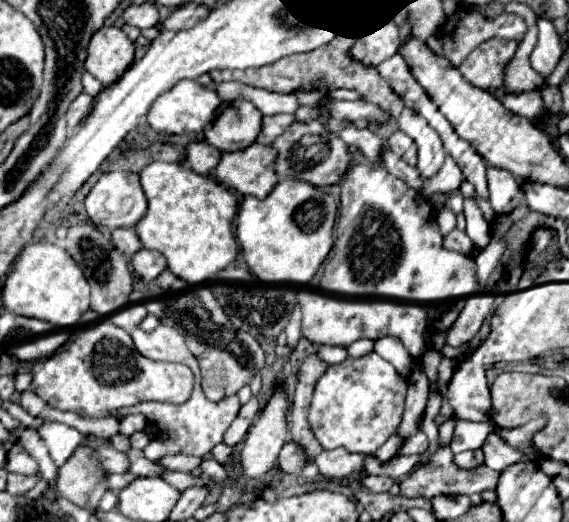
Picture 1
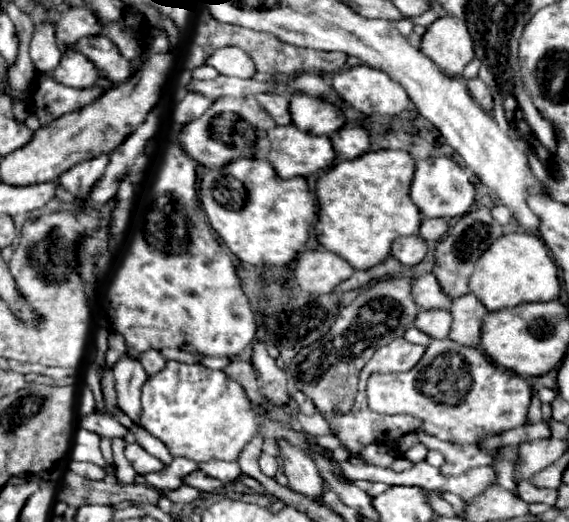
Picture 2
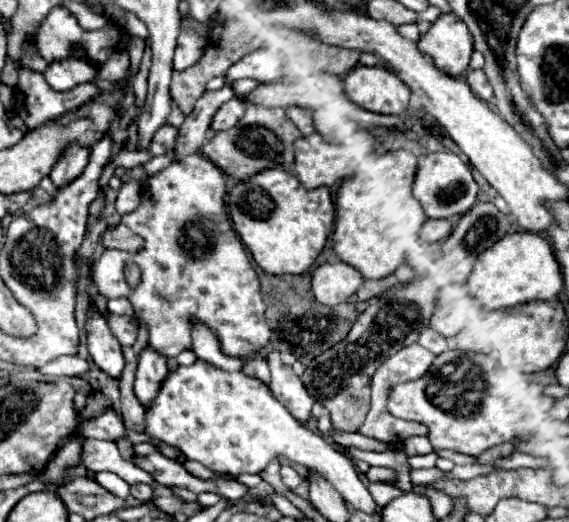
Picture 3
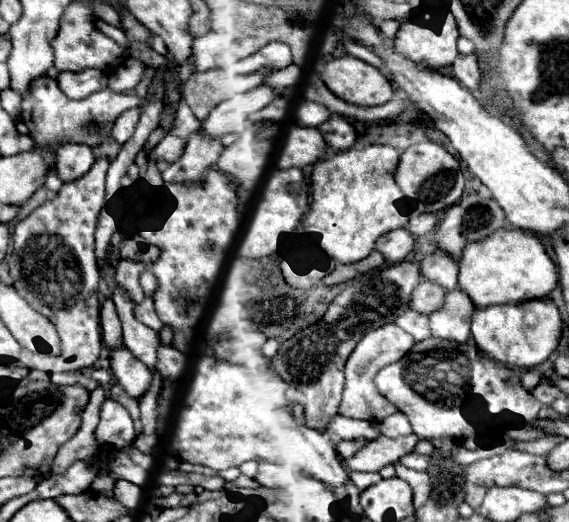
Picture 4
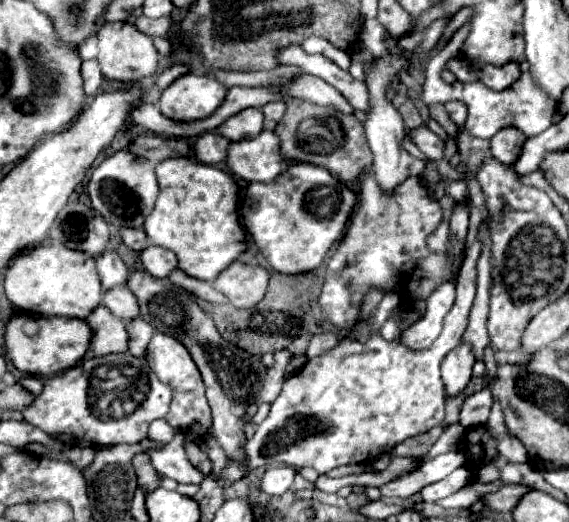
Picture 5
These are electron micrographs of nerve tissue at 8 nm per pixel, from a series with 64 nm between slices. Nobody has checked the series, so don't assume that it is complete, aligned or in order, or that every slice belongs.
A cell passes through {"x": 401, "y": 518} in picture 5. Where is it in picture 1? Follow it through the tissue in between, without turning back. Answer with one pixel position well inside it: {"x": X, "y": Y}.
{"x": 400, "y": 521}

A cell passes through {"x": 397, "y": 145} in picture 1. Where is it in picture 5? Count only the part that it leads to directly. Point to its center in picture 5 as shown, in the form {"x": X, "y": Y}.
{"x": 427, "y": 142}

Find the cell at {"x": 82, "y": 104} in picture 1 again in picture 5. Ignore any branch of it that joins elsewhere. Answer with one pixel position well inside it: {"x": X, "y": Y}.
{"x": 90, "y": 75}

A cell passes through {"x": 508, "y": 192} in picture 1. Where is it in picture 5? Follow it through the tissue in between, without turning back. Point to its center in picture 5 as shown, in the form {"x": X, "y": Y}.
{"x": 505, "y": 147}

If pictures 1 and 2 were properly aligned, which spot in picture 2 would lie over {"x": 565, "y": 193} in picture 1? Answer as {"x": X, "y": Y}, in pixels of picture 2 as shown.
{"x": 18, "y": 186}

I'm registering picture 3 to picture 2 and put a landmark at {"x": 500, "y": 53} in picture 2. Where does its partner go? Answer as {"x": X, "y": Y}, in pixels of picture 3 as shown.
{"x": 501, "y": 49}

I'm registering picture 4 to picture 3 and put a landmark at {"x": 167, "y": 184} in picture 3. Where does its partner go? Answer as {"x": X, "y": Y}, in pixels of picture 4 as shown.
{"x": 180, "y": 191}

